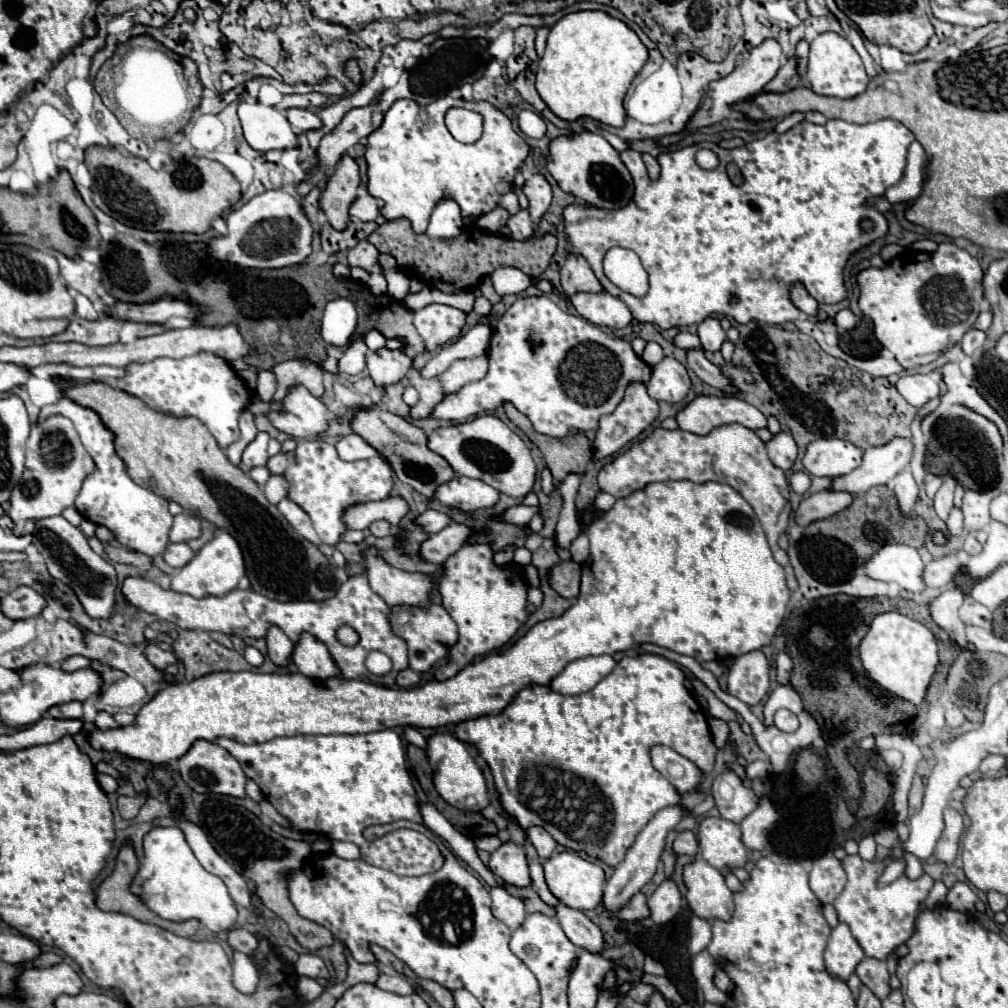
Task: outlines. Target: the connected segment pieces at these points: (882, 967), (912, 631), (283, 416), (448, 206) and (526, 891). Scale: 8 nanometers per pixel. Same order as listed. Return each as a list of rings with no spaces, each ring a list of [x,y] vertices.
[[[866,957],[858,967],[856,967],[856,975],[860,977],[860,981],[878,997],[884,999],[890,993],[890,985],[888,985],[888,969],[886,963],[880,959],[872,959]]]
[[[900,613],[876,615],[858,651],[868,677],[882,685],[886,691],[890,691],[894,697],[904,699],[912,705],[920,705],[924,701],[926,689],[940,665],[938,647],[930,629]]]
[[[294,385],[282,401],[282,409],[270,413],[268,419],[278,431],[286,433],[288,437],[314,439],[328,429],[326,411],[326,405],[310,395],[308,389],[302,389],[302,385]]]
[[[442,197],[442,201],[438,201],[438,205],[434,207],[426,235],[434,239],[452,239],[460,235],[462,227],[464,221],[460,205],[452,197]]]
[[[506,885],[504,887],[510,895],[514,895],[514,897],[518,897],[518,899],[522,899],[524,901],[524,905],[526,905],[526,911],[528,913],[534,913],[534,911],[540,911],[540,913],[546,913],[546,915],[554,915],[554,909],[552,907],[548,907],[540,897],[538,897],[538,893],[532,889],[532,887],[522,887],[522,889],[518,889],[518,887],[512,887],[512,885]]]

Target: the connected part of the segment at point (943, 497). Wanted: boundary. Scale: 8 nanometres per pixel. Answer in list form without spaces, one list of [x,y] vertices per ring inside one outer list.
[[[948,473],[948,475],[944,475],[944,483],[942,483],[942,487],[938,489],[938,493],[936,493],[936,497],[934,497],[934,509],[936,509],[936,513],[938,513],[938,517],[940,519],[948,519],[948,513],[950,513],[950,509],[954,507],[954,489],[956,489],[956,479]]]

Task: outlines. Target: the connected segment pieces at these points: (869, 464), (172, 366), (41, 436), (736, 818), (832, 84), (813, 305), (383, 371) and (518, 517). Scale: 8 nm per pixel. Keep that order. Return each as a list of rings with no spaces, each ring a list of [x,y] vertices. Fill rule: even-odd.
[[[892,439],[882,447],[868,447],[862,457],[862,465],[848,475],[832,479],[830,491],[846,491],[850,495],[860,495],[874,485],[884,485],[898,471],[908,467],[912,457],[912,441]]]
[[[198,353],[184,359],[154,359],[150,363],[132,363],[126,367],[126,377],[118,379],[118,389],[140,397],[148,407],[162,409],[164,413],[182,417],[198,417],[208,431],[216,437],[220,447],[228,447],[240,437],[238,417],[240,411],[250,401],[252,393],[246,389],[244,381],[236,377],[228,361],[216,357],[214,353]]]
[[[62,415],[48,417],[42,423],[34,423],[30,437],[26,441],[26,469],[22,479],[12,489],[10,511],[14,523],[26,519],[44,519],[60,515],[64,507],[74,505],[74,499],[84,483],[84,479],[94,471],[94,459],[86,453],[72,421]]]
[[[724,769],[714,777],[710,795],[714,797],[720,815],[734,823],[740,823],[758,805],[758,795],[746,787],[732,769]]]
[[[820,33],[810,43],[810,57],[808,57],[808,79],[812,91],[818,95],[832,95],[840,99],[850,99],[866,91],[870,77],[864,71],[862,59],[856,49],[850,45],[848,39],[840,37],[838,33]]]
[[[802,283],[790,285],[790,301],[794,303],[794,307],[798,307],[806,315],[816,315],[816,311],[818,311],[818,303],[814,301],[814,297],[810,297],[806,293]]]
[[[382,347],[366,355],[366,365],[374,383],[384,387],[384,385],[400,381],[408,373],[412,359],[402,349]]]
[[[516,505],[516,507],[510,507],[510,509],[506,509],[506,513],[504,513],[504,521],[508,521],[508,523],[516,523],[516,525],[526,525],[526,523],[530,523],[530,519],[534,517],[534,515],[538,515],[540,513],[540,507],[528,507],[528,505]]]

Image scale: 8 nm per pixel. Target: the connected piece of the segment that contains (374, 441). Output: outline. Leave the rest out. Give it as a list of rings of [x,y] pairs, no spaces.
[[[360,407],[350,419],[350,429],[352,429],[352,433],[360,435],[368,445],[372,445],[386,459],[386,463],[392,467],[392,471],[396,473],[396,477],[402,483],[414,487],[424,497],[432,497],[438,485],[442,485],[454,477],[452,467],[440,455],[436,455],[428,449],[426,433],[422,429],[418,429],[416,425],[408,423],[400,415],[394,415],[380,407]]]

